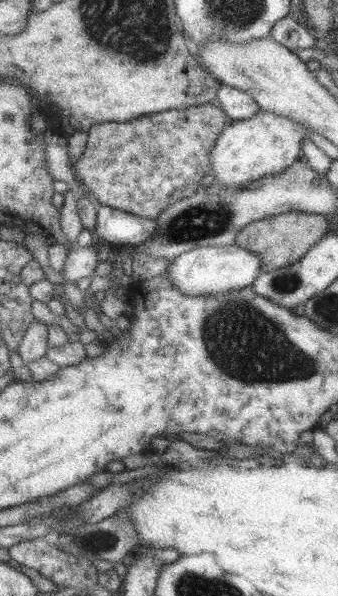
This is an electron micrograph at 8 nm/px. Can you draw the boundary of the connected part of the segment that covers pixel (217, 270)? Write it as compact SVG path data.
M209 246L182 253L169 263L165 274L180 293L188 297L228 293L251 285L259 274L260 258L256 253L232 246Z

